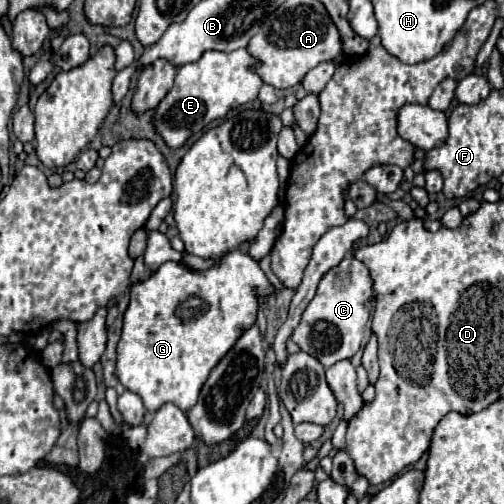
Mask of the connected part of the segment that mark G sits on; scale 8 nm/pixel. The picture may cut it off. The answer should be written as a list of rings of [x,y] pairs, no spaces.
[[[242,249],[230,251],[222,257],[220,267],[210,267],[206,271],[194,271],[184,263],[174,261],[164,263],[146,281],[132,287],[130,305],[124,313],[122,337],[118,341],[116,375],[120,383],[128,391],[140,395],[144,407],[152,413],[164,403],[174,403],[182,411],[188,411],[196,405],[198,393],[214,365],[218,365],[250,325],[256,325],[260,297],[270,297],[274,291],[276,289],[262,273],[260,263]]]

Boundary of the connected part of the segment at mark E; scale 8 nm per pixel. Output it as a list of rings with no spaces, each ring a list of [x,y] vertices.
[[[246,49],[232,53],[206,51],[196,63],[180,67],[174,87],[156,107],[156,129],[166,145],[174,149],[182,147],[190,135],[200,133],[210,121],[222,119],[230,109],[254,101],[264,85],[254,67],[258,67],[258,61]]]

